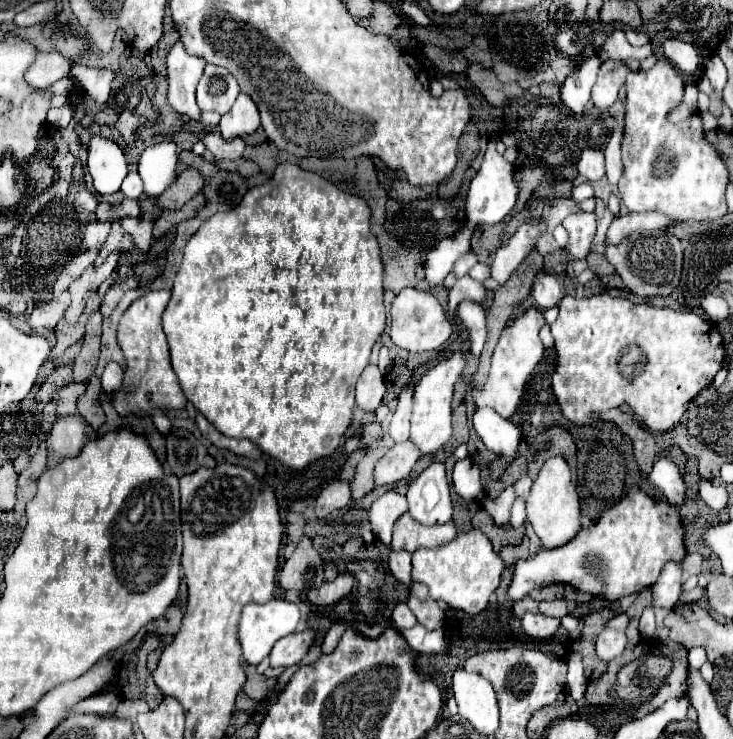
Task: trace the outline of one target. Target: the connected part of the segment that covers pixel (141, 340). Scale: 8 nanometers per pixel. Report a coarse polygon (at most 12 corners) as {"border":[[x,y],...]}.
{"border":[[169,290],[137,298],[119,322],[127,370],[115,410],[187,404],[161,314]]}

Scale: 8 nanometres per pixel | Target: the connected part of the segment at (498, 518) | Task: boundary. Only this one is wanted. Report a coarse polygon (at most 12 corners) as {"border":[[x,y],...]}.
{"border":[[507,486],[497,498],[485,500],[482,508],[497,525],[509,522],[517,498],[515,486]]}

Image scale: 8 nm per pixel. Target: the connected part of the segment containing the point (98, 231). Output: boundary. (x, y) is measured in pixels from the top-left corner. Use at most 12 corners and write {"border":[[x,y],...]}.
{"border":[[93,220],[85,228],[83,244],[101,248],[111,222]]}

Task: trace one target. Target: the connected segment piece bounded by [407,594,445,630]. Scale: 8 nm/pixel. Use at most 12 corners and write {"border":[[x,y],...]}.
{"border":[[411,594],[407,600],[417,622],[427,630],[445,624],[437,602],[421,602]]}

